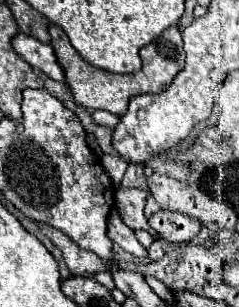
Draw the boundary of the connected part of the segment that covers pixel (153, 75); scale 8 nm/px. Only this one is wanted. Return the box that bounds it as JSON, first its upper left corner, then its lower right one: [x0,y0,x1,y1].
[48,25,186,115]

